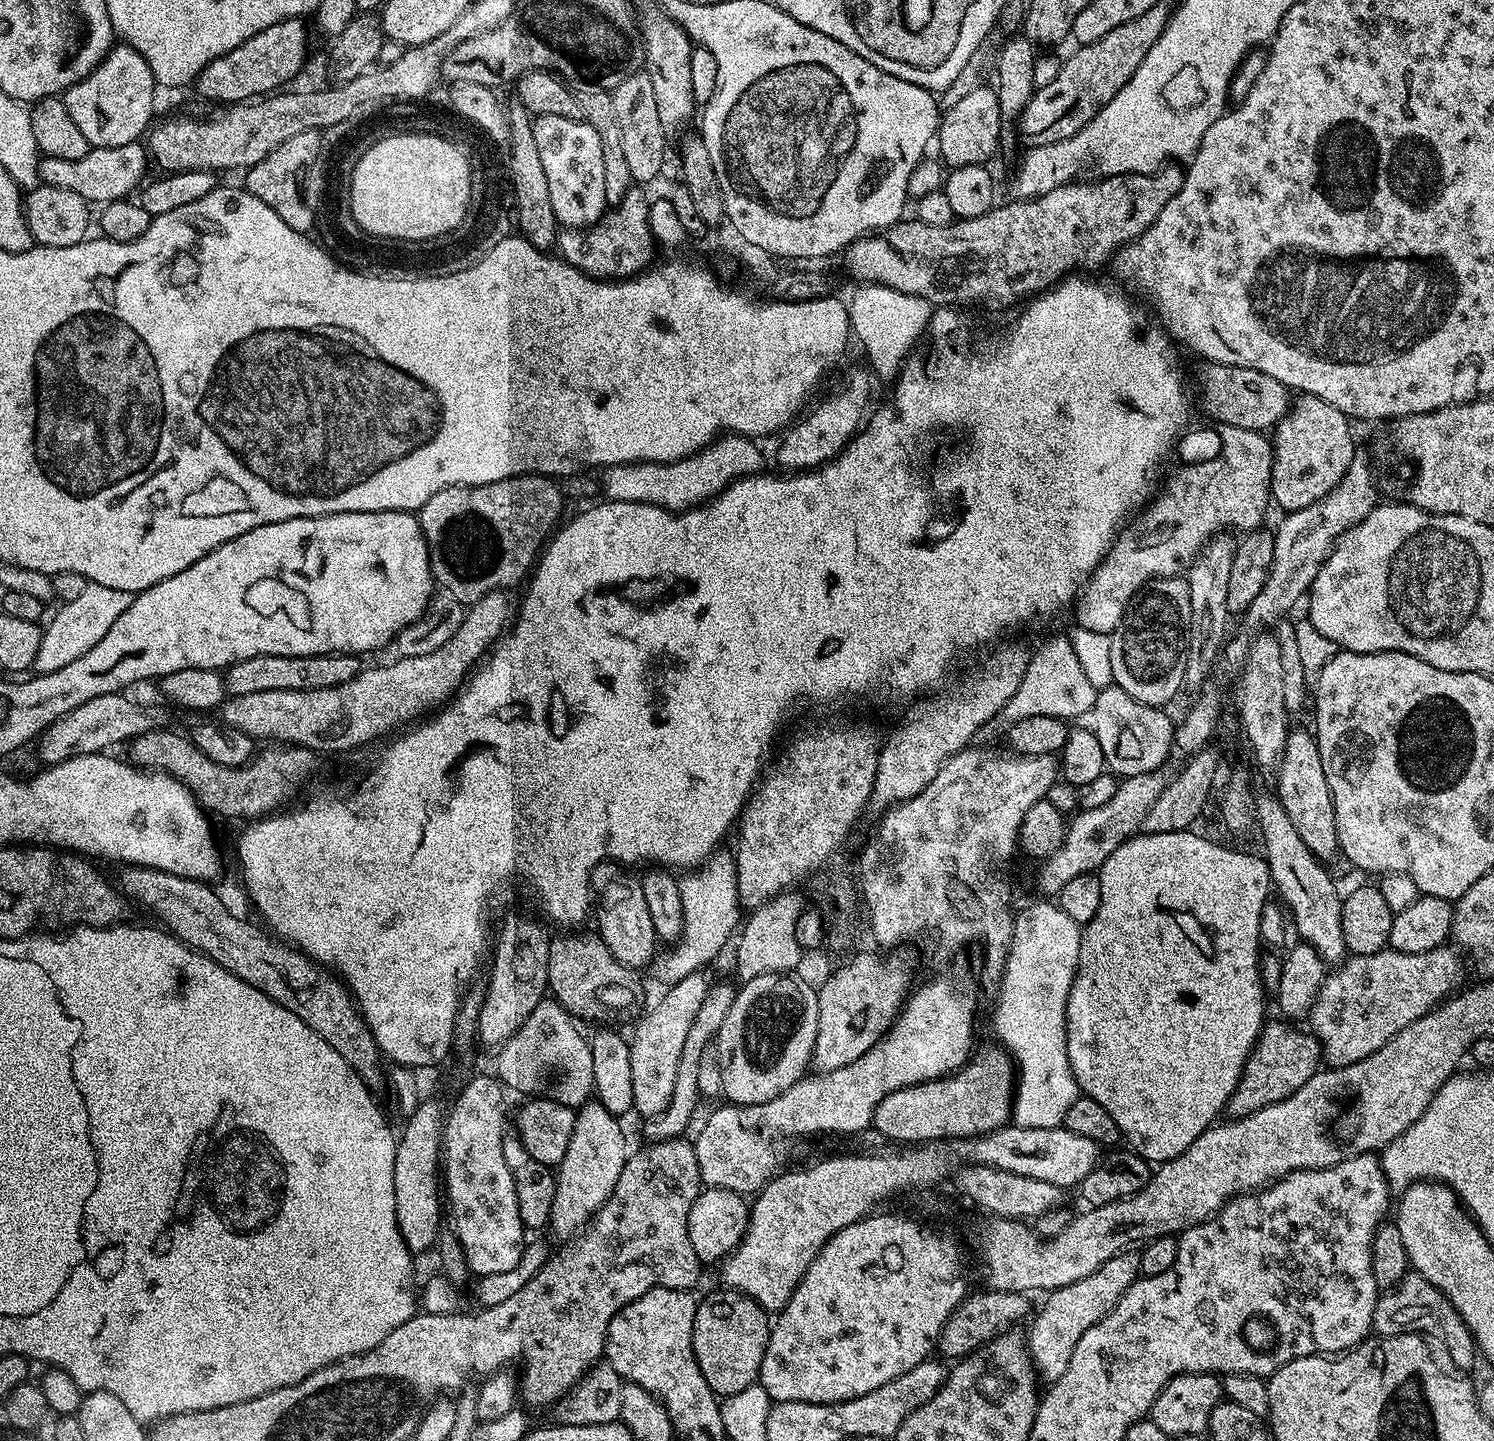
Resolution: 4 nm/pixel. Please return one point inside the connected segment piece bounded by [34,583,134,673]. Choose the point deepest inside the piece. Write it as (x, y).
(74, 628)

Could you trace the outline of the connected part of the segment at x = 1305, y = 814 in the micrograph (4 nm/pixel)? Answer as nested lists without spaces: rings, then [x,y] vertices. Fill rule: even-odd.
[[[1293,727],[1289,731],[1278,765],[1279,772],[1275,791],[1286,810],[1286,818],[1294,822],[1294,827],[1298,829],[1302,842],[1306,842],[1310,854],[1314,854],[1321,862],[1329,862],[1328,860],[1334,859],[1340,852],[1336,815],[1326,774],[1322,774],[1322,754],[1318,754],[1316,737],[1309,729],[1307,732],[1304,728]]]

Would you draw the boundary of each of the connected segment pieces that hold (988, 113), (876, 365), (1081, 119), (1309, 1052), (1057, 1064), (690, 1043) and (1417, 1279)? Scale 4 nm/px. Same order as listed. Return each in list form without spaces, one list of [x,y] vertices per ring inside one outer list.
[[[995,87],[972,88],[965,96],[958,97],[949,108],[943,109],[938,129],[940,156],[948,163],[949,169],[987,165],[988,159],[997,155],[1001,127],[1000,103]]]
[[[860,284],[852,296],[852,304],[847,305],[848,323],[853,337],[860,339],[862,347],[868,351],[868,360],[875,379],[895,381],[900,368],[908,359],[916,339],[928,331],[934,305],[921,296],[908,296],[885,284]]]
[[[1157,2],[1138,18],[1114,26],[1098,42],[1079,45],[1069,60],[1065,59],[1058,70],[1058,78],[1032,93],[1030,102],[1022,110],[1018,121],[1018,132],[1028,146],[1057,144],[1082,130],[1092,119],[1134,78],[1134,70],[1142,66],[1142,58],[1150,54],[1150,46],[1158,42],[1162,30],[1168,24],[1169,5]]]
[[[1269,1019],[1261,1028],[1252,1053],[1246,1058],[1246,1066],[1242,1070],[1238,1086],[1228,1099],[1226,1112],[1229,1117],[1248,1116],[1254,1110],[1262,1110],[1262,1106],[1270,1106],[1274,1102],[1282,1102],[1282,1098],[1290,1098],[1290,1094],[1306,1086],[1306,1082],[1321,1067],[1322,1053],[1315,1036],[1307,1031],[1299,1032],[1296,1029],[1299,1027],[1283,1019],[1275,1019]]]
[[[1040,898],[1037,904],[1028,904],[1024,909],[1015,913],[1012,921],[1012,949],[1008,951],[1008,961],[1004,964],[1004,974],[1000,978],[998,991],[1000,997],[996,1000],[996,1013],[992,1016],[992,1028],[996,1031],[996,1036],[1001,1045],[1006,1049],[1009,1056],[1014,1058],[1015,1067],[1018,1069],[1018,1079],[1014,1084],[1014,1103],[1012,1105],[1011,1119],[1017,1128],[1059,1128],[1066,1118],[1066,1110],[1074,1106],[1077,1096],[1081,1095],[1079,1086],[1072,1073],[1070,1058],[1068,1057],[1068,1031],[1066,1030],[1066,1002],[1070,998],[1070,986],[1076,977],[1076,967],[1078,966],[1078,954],[1080,953],[1080,933],[1081,925],[1070,918],[1060,909],[1059,903],[1048,898]]]
[[[716,984],[709,987],[706,998],[702,998],[702,1006],[694,1022],[690,1022],[690,1031],[686,1033],[686,1042],[682,1046],[682,1058],[678,1058],[678,1074],[674,1078],[674,1094],[670,1094],[670,1102],[662,1114],[651,1117],[644,1128],[648,1138],[652,1140],[670,1140],[685,1135],[688,1123],[696,1112],[696,1103],[702,1100],[698,1090],[698,1062],[702,1062],[702,1050],[720,1035],[720,1027],[726,1022],[726,1014],[730,1014],[730,1006],[736,1001],[737,985]]]
[[[1414,1270],[1403,1276],[1395,1288],[1381,1291],[1377,1295],[1372,1332],[1378,1336],[1415,1332],[1417,1336],[1427,1338],[1433,1345],[1441,1344],[1445,1354],[1452,1359],[1451,1367],[1456,1370],[1468,1370],[1464,1368],[1472,1368],[1476,1360],[1478,1361],[1476,1339],[1470,1334],[1462,1314],[1458,1314],[1450,1298],[1446,1298],[1446,1294],[1438,1290],[1438,1286],[1426,1282],[1426,1278],[1422,1278]]]

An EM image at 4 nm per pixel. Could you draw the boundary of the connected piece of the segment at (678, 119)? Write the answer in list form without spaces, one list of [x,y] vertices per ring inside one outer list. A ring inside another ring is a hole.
[[[652,6],[644,12],[644,17],[638,20],[638,36],[642,41],[642,68],[650,74],[650,83],[654,86],[654,99],[658,105],[658,122],[664,127],[665,133],[683,133],[692,111],[697,111],[698,105],[694,102],[690,90],[690,54],[694,47],[692,39],[682,30],[682,26],[676,20],[671,20],[659,7]]]

